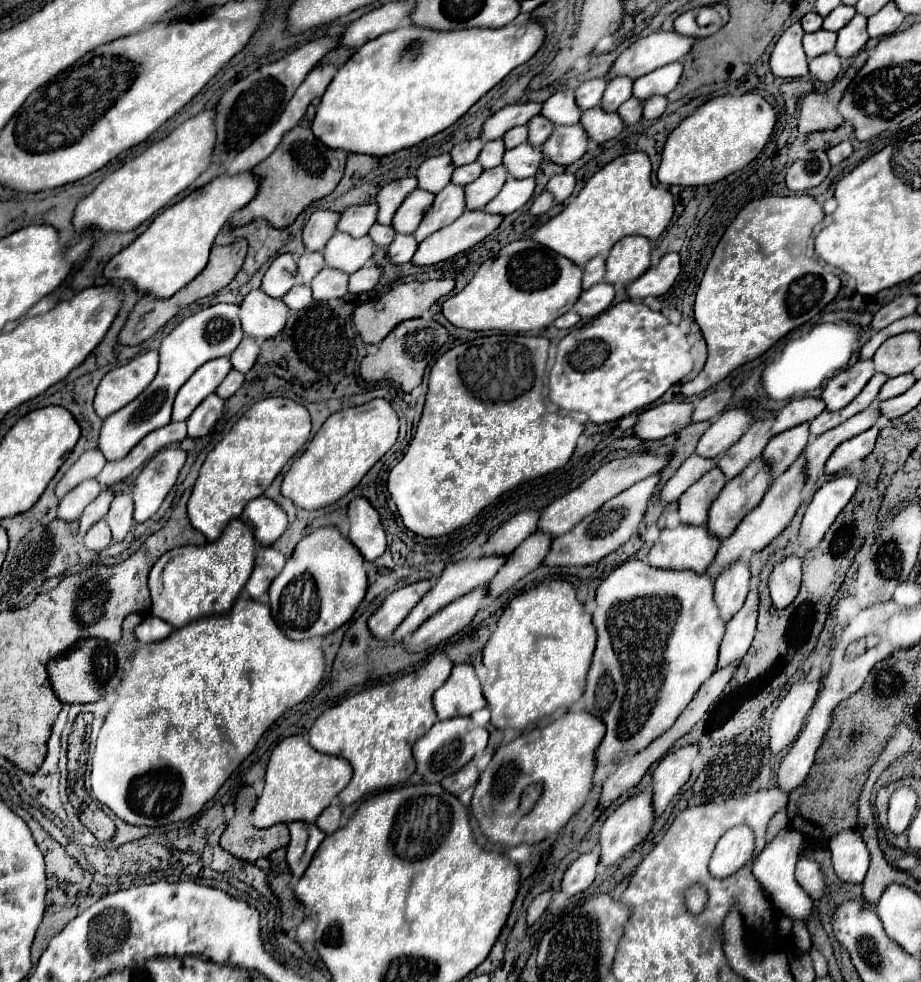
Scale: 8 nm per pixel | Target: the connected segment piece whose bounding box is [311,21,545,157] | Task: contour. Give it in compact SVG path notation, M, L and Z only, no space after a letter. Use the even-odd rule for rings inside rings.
M509 23L499 29L463 29L463 31L429 31L403 25L369 43L335 73L313 119L313 135L329 149L385 157L399 149L413 147L453 125L469 111L489 89L493 89L515 67L527 63L541 47L545 31L539 23Z

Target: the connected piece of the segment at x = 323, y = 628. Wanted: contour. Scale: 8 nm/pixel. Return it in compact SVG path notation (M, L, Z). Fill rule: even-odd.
M321 527L315 529L311 535L303 537L299 545L295 547L291 559L283 567L283 571L275 577L275 581L269 587L269 607L275 623L289 639L309 639L315 635L329 635L335 629L339 629L345 621L351 619L359 603L363 601L363 595L367 591L367 575L363 567L363 557L359 549L339 533L337 527ZM297 577L313 577L313 597L285 597L285 589L297 581Z

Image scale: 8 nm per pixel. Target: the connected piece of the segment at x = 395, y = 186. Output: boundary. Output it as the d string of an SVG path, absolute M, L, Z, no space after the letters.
M407 177L407 179L397 179L391 181L389 185L385 185L379 195L377 195L377 205L379 205L379 215L377 215L377 223L381 225L391 225L391 219L397 211L397 207L401 207L401 203L405 201L405 197L417 189L417 179L415 177Z

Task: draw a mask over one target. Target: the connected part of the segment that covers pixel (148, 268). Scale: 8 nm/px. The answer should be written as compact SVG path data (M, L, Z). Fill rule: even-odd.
M243 173L235 177L217 177L209 185L193 191L179 203L165 209L153 219L145 233L141 233L129 247L117 253L103 269L103 277L115 281L129 281L141 295L153 295L161 299L173 297L183 289L197 273L201 273L209 259L209 249L225 225L225 221L241 209L257 193L257 177Z

